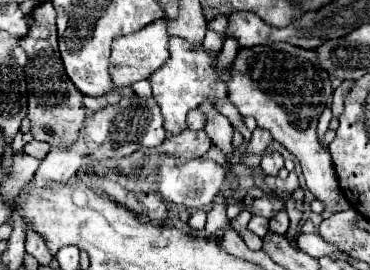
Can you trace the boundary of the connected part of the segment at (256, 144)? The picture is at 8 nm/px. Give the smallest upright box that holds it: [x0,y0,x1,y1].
[244,128,272,156]

